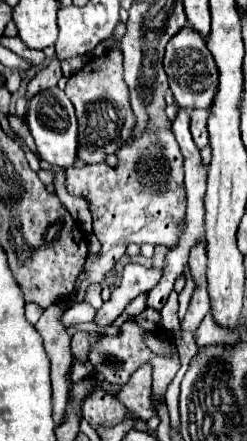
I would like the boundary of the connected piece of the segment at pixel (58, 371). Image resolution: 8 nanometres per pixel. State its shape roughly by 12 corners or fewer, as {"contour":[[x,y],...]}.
{"contour":[[54,304],[36,322],[52,362],[54,422],[64,420],[70,334]]}

